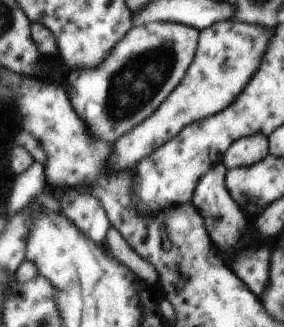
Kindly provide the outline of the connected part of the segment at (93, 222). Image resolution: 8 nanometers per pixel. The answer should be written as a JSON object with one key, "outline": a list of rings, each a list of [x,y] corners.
{"outline":[[[69,192],[63,198],[63,214],[67,214],[67,218],[71,218],[71,222],[75,222],[75,226],[79,226],[79,230],[83,230],[83,234],[87,234],[87,238],[91,238],[93,242],[103,244],[111,224],[107,220],[107,214],[101,206],[101,202],[91,196],[89,192]]]}

